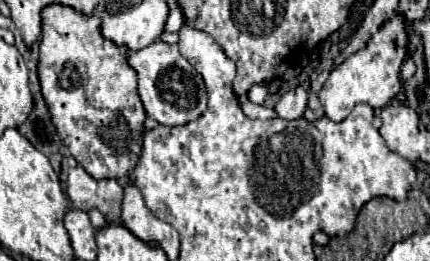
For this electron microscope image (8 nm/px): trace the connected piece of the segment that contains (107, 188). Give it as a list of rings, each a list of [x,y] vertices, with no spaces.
[[[72,166],[68,170],[66,182],[68,198],[76,210],[88,212],[90,208],[98,208],[108,222],[120,220],[120,204],[124,198],[122,186],[114,178],[94,180],[82,166]]]

